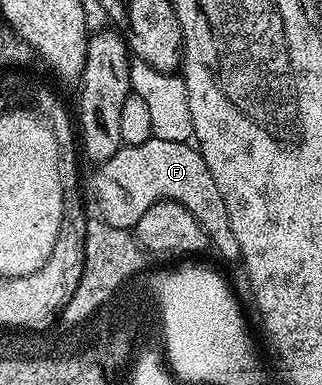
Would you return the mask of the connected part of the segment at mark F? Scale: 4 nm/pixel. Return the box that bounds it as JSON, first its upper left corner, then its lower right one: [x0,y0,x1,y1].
[93,139,241,260]

